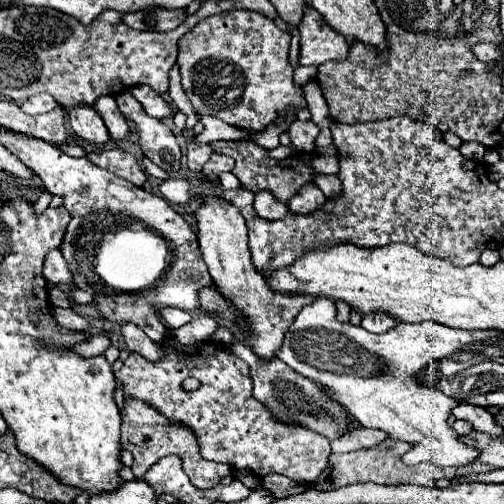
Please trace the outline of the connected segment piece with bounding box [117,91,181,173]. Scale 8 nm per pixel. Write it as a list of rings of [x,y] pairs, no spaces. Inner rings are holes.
[[[123,91],[121,95],[117,95],[117,105],[125,119],[135,123],[143,155],[151,159],[157,167],[165,169],[167,173],[177,173],[181,149],[169,127],[163,125],[161,119],[147,115],[141,103],[131,95],[131,91]]]

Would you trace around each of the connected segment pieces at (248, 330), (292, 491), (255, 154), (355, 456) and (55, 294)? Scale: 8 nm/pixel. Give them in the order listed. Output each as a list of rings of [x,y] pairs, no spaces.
[[[205,179],[199,185],[203,189],[205,201],[201,203],[195,217],[197,217],[199,249],[201,249],[203,261],[213,277],[215,289],[225,299],[229,299],[229,303],[233,303],[233,307],[237,307],[237,311],[239,311],[237,327],[243,333],[243,337],[239,341],[249,345],[251,351],[259,359],[269,361],[275,357],[277,349],[281,347],[283,335],[289,329],[289,325],[293,323],[293,319],[297,317],[297,313],[301,311],[301,307],[315,301],[315,297],[313,295],[289,297],[289,295],[271,291],[267,281],[255,271],[255,267],[251,263],[251,253],[247,247],[247,227],[245,227],[245,219],[241,217],[241,213],[235,207],[231,207],[229,203],[223,203],[223,201],[219,203],[217,183],[211,183],[209,179]]]
[[[271,473],[267,477],[261,479],[261,485],[263,489],[271,491],[277,499],[285,499],[285,497],[291,497],[291,495],[297,495],[297,493],[303,493],[307,489],[307,485],[297,485],[293,483],[289,477],[285,475],[277,475],[277,473]]]
[[[211,141],[211,147],[213,147],[213,153],[229,155],[229,157],[235,159],[233,175],[241,181],[243,189],[249,189],[253,193],[269,191],[281,203],[287,203],[297,191],[301,191],[301,187],[311,185],[313,179],[319,175],[311,167],[311,161],[317,157],[317,153],[301,153],[301,151],[297,151],[287,159],[273,159],[267,149],[255,145],[253,141]]]
[[[385,439],[383,443],[379,443],[373,449],[361,449],[361,451],[353,451],[353,453],[345,453],[345,455],[329,455],[329,465],[327,469],[319,475],[315,487],[317,489],[339,489],[351,483],[365,483],[365,481],[373,481],[373,483],[381,483],[381,485],[427,485],[427,487],[435,487],[437,479],[447,477],[447,479],[455,479],[455,475],[459,473],[459,469],[441,469],[435,467],[431,463],[419,463],[419,465],[405,465],[401,461],[401,455],[409,451],[409,443],[403,441],[393,441],[393,439]]]
[[[53,287],[53,289],[49,291],[49,299],[51,299],[51,303],[53,303],[55,307],[69,307],[69,297],[67,297],[67,293],[61,291],[59,287]]]

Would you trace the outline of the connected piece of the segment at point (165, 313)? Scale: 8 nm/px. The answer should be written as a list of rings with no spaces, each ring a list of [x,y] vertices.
[[[157,307],[157,309],[161,315],[161,321],[165,323],[167,329],[177,329],[191,321],[191,313],[187,313],[187,311],[181,311],[175,307]]]

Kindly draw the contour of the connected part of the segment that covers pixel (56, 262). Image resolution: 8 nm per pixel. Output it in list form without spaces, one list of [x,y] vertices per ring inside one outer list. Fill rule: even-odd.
[[[59,249],[49,251],[49,255],[45,259],[45,265],[43,265],[43,275],[53,285],[59,285],[59,283],[69,285],[69,283],[73,283],[73,275],[71,275],[71,271],[69,271],[69,267],[67,267],[67,263],[65,263]]]

